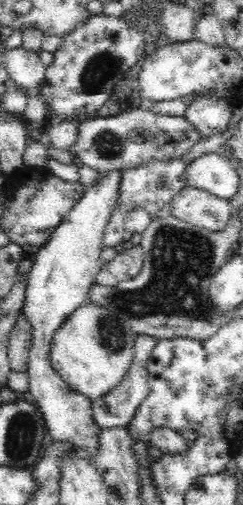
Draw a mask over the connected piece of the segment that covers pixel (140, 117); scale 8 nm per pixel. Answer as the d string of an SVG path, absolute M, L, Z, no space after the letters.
M145 105L140 109L134 109L134 111L126 111L126 113L118 115L118 117L92 117L80 120L76 142L67 150L67 153L69 153L70 157L71 155L78 157L87 167L102 173L113 171L113 169L134 168L137 167L136 165L140 165L140 163L164 160L166 157L183 158L202 139L206 138L184 116L160 116L153 113Z

